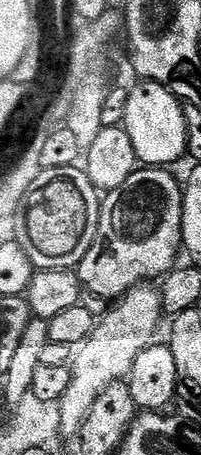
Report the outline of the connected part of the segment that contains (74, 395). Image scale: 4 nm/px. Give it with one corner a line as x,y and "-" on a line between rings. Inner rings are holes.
138,286
125,293
105,317
96,321
93,332
85,343
76,349
71,360
71,386
67,386
67,394
60,401
59,416
60,435
76,437
81,424
87,418
95,398
111,382
125,380
131,366
135,366
135,358
148,344
154,343
157,323
163,317
161,293
153,286

